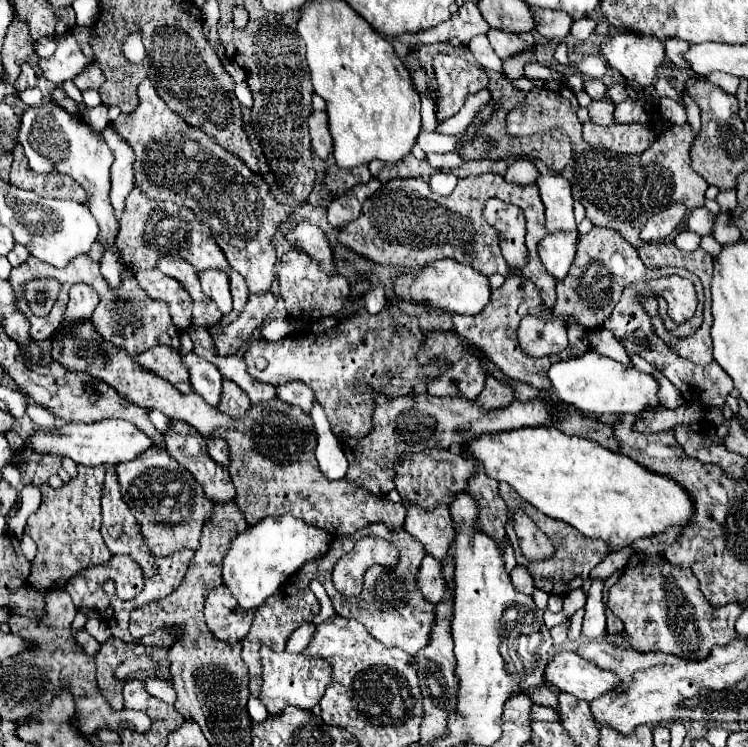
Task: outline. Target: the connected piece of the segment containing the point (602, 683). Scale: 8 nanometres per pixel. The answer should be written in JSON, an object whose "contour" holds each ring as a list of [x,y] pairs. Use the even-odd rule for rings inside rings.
{"contour":[[[574,651],[556,653],[544,669],[544,681],[584,701],[592,701],[618,687],[618,677],[614,673],[596,667]]]}

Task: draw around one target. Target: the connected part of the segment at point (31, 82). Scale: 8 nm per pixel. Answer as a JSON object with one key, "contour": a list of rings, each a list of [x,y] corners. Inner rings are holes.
{"contour":[[[24,63],[24,65],[22,65],[22,73],[20,73],[18,81],[14,83],[14,87],[16,87],[16,89],[28,89],[28,87],[36,87],[36,79],[38,79],[38,75],[36,75],[34,65]]]}

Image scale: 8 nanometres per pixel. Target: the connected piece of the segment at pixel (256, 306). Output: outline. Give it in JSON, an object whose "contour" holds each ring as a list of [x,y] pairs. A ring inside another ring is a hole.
{"contour":[[[272,291],[254,293],[250,295],[246,307],[242,309],[236,321],[210,327],[208,333],[212,335],[216,353],[220,353],[220,357],[236,355],[238,349],[252,337],[252,333],[272,315],[276,303],[278,303],[278,295]]]}

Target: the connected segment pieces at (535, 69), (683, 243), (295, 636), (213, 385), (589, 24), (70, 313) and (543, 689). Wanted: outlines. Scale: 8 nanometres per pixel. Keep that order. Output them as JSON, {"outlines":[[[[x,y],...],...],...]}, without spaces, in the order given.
{"outlines":[[[[528,63],[524,67],[524,77],[528,77],[528,79],[558,79],[560,75],[554,75],[554,71],[550,71],[548,67],[544,67],[540,63]]],[[[680,231],[676,237],[674,237],[674,245],[684,249],[684,251],[696,251],[700,247],[700,235],[696,233],[688,233],[688,231]]],[[[306,623],[306,625],[298,627],[298,629],[290,635],[286,649],[288,649],[288,651],[302,651],[302,649],[308,645],[308,641],[312,639],[314,629],[316,629],[314,623]]],[[[186,353],[184,363],[188,365],[188,371],[190,371],[192,389],[198,395],[202,395],[206,403],[218,407],[220,393],[222,393],[222,377],[220,377],[220,371],[216,369],[216,365],[200,359],[194,353]]],[[[584,17],[584,19],[574,21],[574,25],[572,25],[572,31],[570,31],[570,33],[572,33],[572,35],[578,39],[578,41],[586,41],[594,29],[596,29],[594,19]]],[[[76,284],[69,290],[68,309],[64,313],[64,327],[72,325],[74,321],[88,319],[98,305],[98,293],[88,284]]],[[[542,683],[542,685],[538,685],[538,687],[532,687],[532,689],[526,689],[526,691],[522,691],[524,695],[528,695],[528,697],[532,697],[532,701],[536,703],[536,705],[544,705],[544,707],[554,707],[556,709],[556,713],[560,715],[560,707],[558,707],[558,697]]]]}

